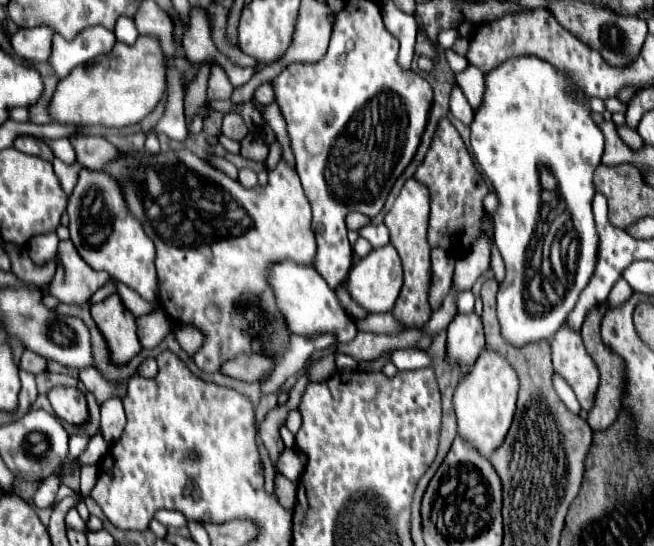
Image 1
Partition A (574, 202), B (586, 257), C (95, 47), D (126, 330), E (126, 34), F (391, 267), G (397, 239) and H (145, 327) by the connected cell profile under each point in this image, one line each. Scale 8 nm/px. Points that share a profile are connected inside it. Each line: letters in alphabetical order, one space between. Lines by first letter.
A B
C
D
E
F
G
H

